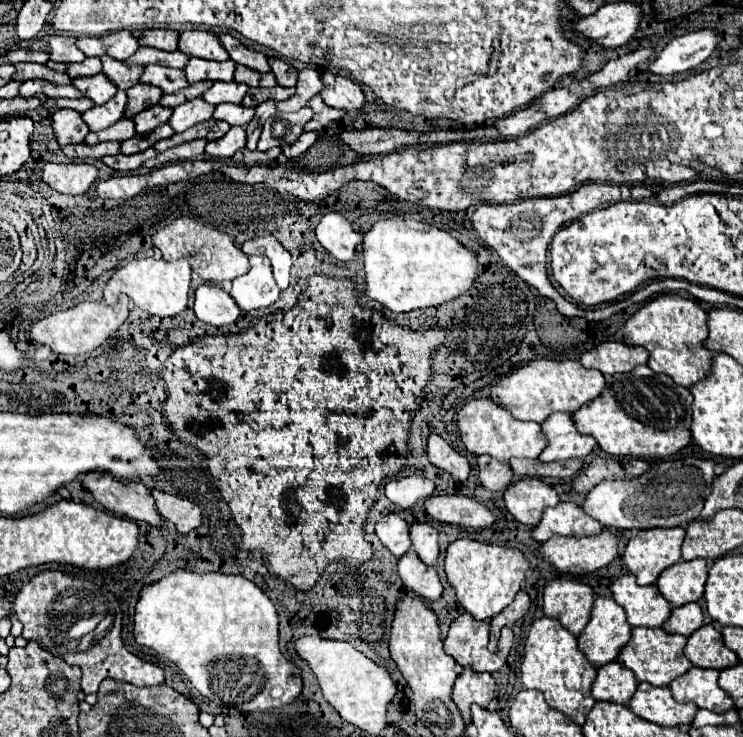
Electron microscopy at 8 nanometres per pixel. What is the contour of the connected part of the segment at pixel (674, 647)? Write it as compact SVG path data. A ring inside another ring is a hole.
M634 627L630 641L620 651L616 661L620 665L624 665L626 669L630 669L636 675L638 681L646 681L646 683L652 683L652 685L658 685L658 687L666 687L666 685L670 685L672 679L680 677L682 673L686 673L692 667L692 663L684 655L684 645L686 645L684 635L670 635L662 627L658 627L658 629Z

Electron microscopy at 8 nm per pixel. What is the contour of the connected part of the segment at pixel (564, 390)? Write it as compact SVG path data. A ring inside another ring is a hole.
M534 359L516 369L514 373L502 377L496 385L490 387L490 397L494 403L504 407L514 419L542 423L554 411L574 413L580 405L600 395L604 389L604 375L596 369L586 369L580 361L564 359Z

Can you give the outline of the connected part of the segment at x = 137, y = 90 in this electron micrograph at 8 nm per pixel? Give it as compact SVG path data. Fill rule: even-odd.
M136 83L126 93L128 93L126 117L134 117L142 109L146 109L146 105L144 105L146 99L150 99L150 105L156 105L160 101L160 97L162 97L162 89L152 87L152 85L142 85L142 83Z

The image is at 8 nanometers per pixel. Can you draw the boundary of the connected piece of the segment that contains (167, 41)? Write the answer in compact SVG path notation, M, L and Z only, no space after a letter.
M142 29L138 31L138 43L146 47L156 47L162 51L178 49L178 33L172 29Z

